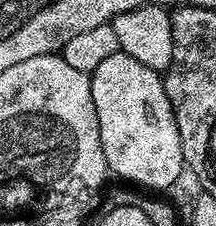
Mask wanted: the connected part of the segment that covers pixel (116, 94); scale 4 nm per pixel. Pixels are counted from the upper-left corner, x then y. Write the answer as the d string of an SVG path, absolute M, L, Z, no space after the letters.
M116 51L99 64L99 69L91 72L91 97L95 101L95 113L99 117L99 137L103 141L103 153L107 157L110 172L121 178L118 180L141 189L172 188L173 182L185 167L185 158L181 152L179 129L175 125L171 101L165 92L162 76L143 65L143 61L135 61L135 57L131 57L126 51Z

